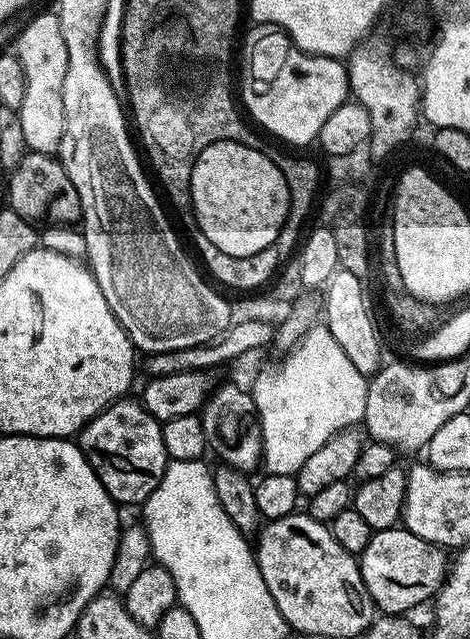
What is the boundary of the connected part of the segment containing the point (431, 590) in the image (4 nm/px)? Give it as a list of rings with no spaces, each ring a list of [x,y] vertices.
[[[405,528],[377,530],[372,533],[369,544],[365,544],[362,554],[358,555],[361,580],[365,580],[365,588],[375,602],[376,611],[384,614],[406,615],[407,610],[419,606],[422,602],[430,603],[439,593],[449,573],[449,554],[442,546],[434,546],[429,540],[421,540],[421,536],[413,536]]]

